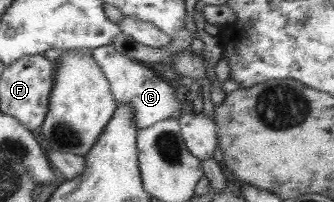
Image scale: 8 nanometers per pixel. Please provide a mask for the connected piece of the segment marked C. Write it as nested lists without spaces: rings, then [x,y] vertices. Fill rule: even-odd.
[[[110,44],[91,49],[89,54],[109,82],[109,90],[116,104],[125,104],[131,108],[135,128],[147,128],[160,120],[171,118],[175,111],[180,110],[181,103],[175,97],[175,89],[169,86],[166,78],[156,76],[148,65],[137,63],[115,52],[115,48]]]

